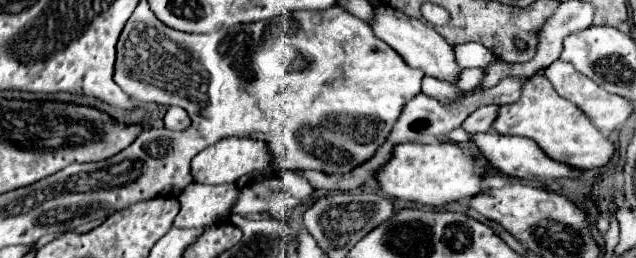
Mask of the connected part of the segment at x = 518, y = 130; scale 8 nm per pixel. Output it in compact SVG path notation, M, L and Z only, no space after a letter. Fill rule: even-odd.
M535 74L525 80L521 98L513 104L501 106L497 112L497 118L491 126L499 134L509 136L523 136L531 138L539 144L539 148L557 162L563 162L575 170L589 170L589 168L601 168L605 166L613 156L613 142L609 142L595 126L593 122L569 100L563 100L551 86L551 82L545 80L545 76Z

